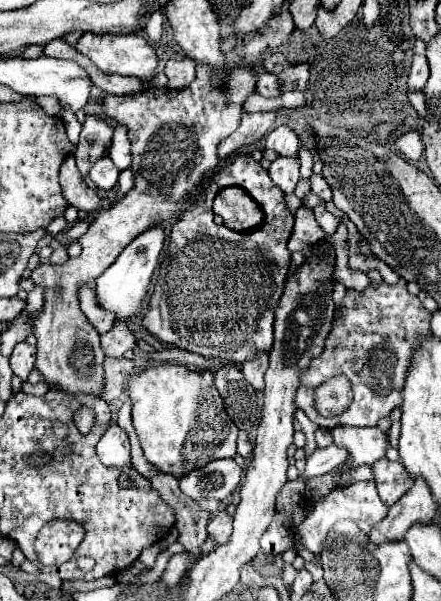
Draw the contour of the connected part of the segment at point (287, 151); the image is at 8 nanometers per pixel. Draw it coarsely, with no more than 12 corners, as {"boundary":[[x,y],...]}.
{"boundary":[[288,126],[266,136],[266,148],[298,156],[298,136]]}

